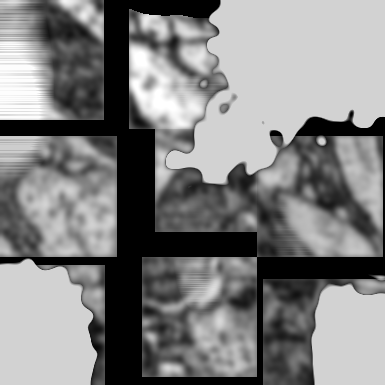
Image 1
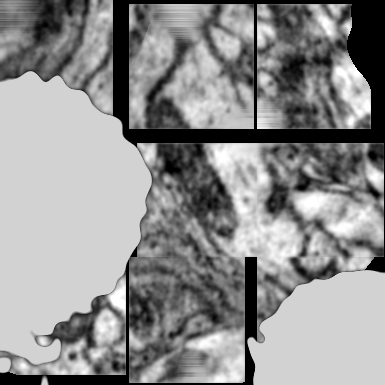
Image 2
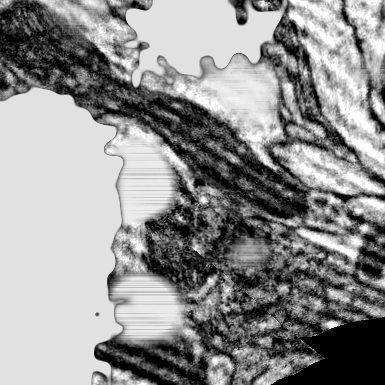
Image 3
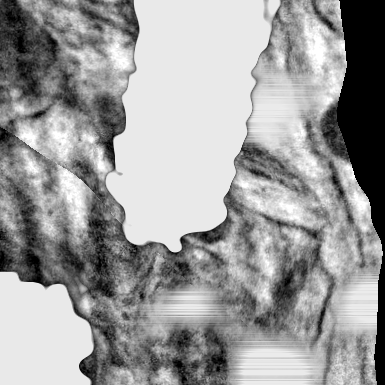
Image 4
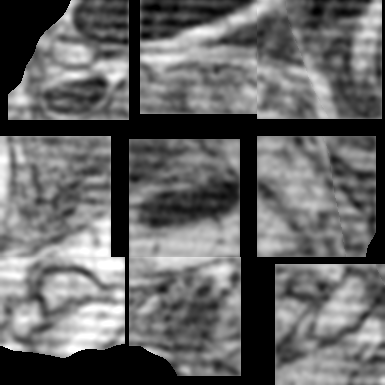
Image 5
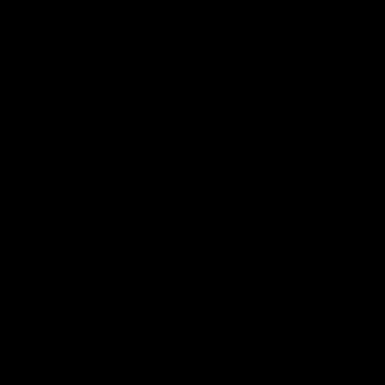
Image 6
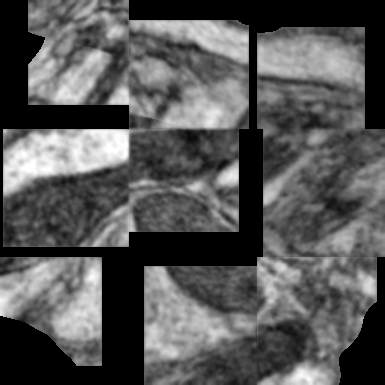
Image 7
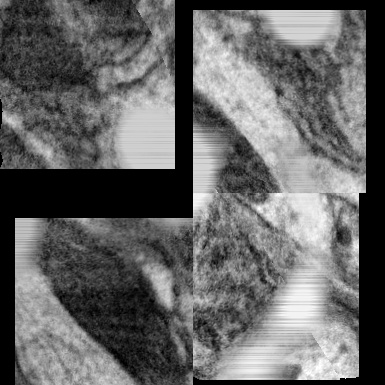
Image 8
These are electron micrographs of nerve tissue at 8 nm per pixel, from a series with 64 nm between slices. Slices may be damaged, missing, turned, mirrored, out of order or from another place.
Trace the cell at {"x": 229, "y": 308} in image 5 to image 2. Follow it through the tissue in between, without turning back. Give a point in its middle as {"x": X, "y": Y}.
{"x": 265, "y": 80}

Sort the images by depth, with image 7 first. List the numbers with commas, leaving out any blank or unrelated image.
7, 1, 3, 4, 8, 2, 5

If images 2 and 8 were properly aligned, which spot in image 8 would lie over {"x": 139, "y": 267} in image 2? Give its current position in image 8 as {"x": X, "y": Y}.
{"x": 206, "y": 289}

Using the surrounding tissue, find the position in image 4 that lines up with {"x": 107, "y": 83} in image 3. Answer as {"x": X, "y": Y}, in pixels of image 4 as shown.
{"x": 54, "y": 77}

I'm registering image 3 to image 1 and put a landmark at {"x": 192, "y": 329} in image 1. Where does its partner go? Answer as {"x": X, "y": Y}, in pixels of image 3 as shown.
{"x": 217, "y": 321}

